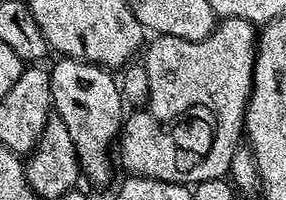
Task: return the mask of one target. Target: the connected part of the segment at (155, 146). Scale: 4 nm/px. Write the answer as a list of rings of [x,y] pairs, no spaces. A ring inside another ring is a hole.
[[[222,18],[203,40],[183,40],[179,36],[159,34],[152,39],[153,43],[150,41],[144,47],[149,114],[130,113],[124,119],[119,148],[121,146],[121,166],[129,170],[125,172],[142,178],[162,178],[164,182],[196,184],[212,178],[224,178],[232,171],[233,158],[242,149],[246,133],[245,116],[253,94],[258,37],[259,30],[254,23],[242,18]]]

